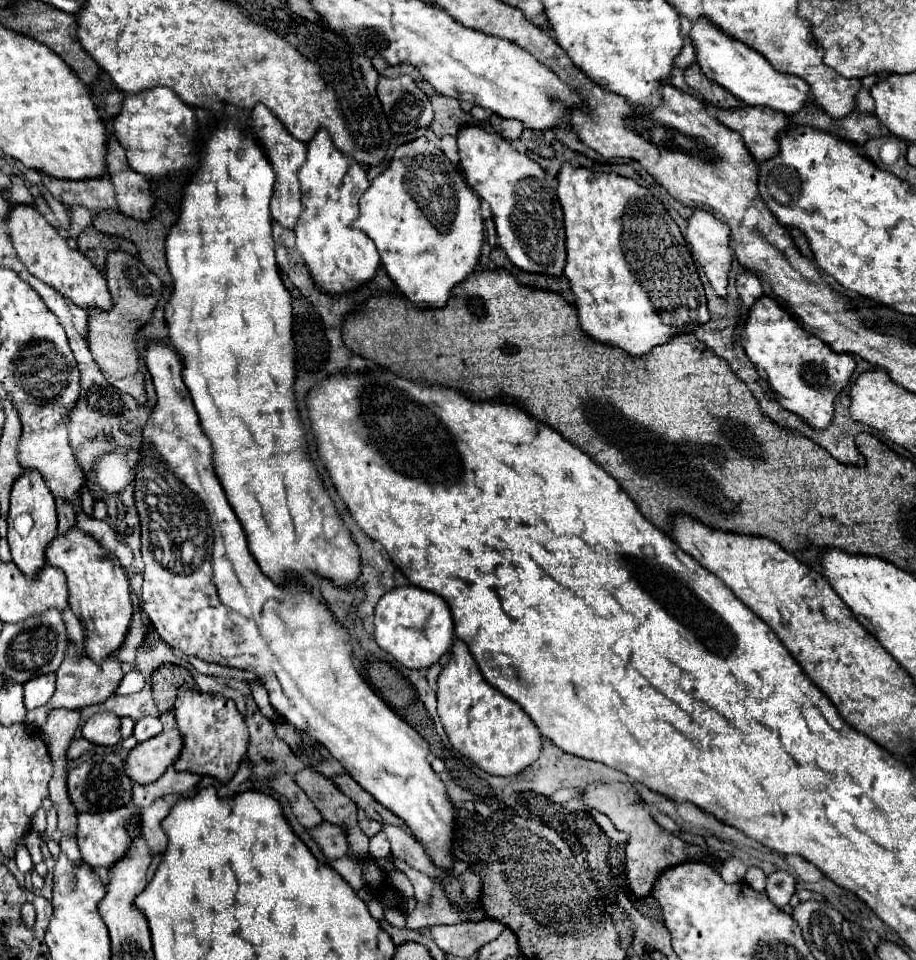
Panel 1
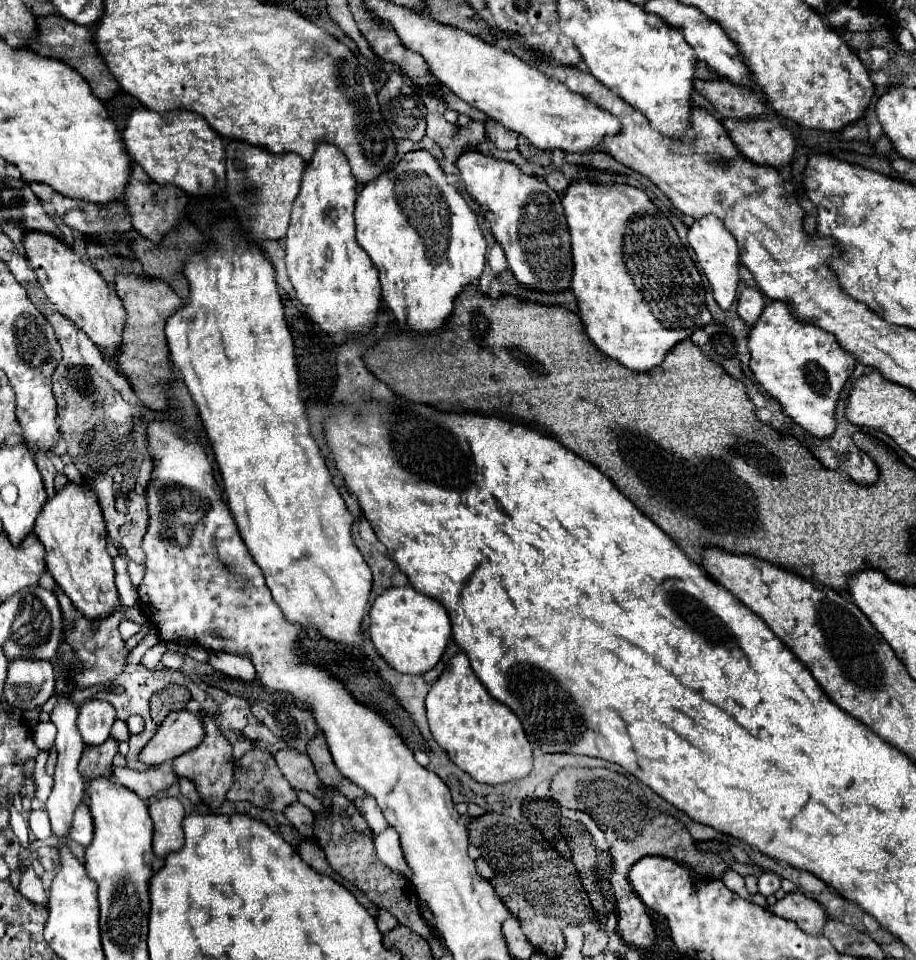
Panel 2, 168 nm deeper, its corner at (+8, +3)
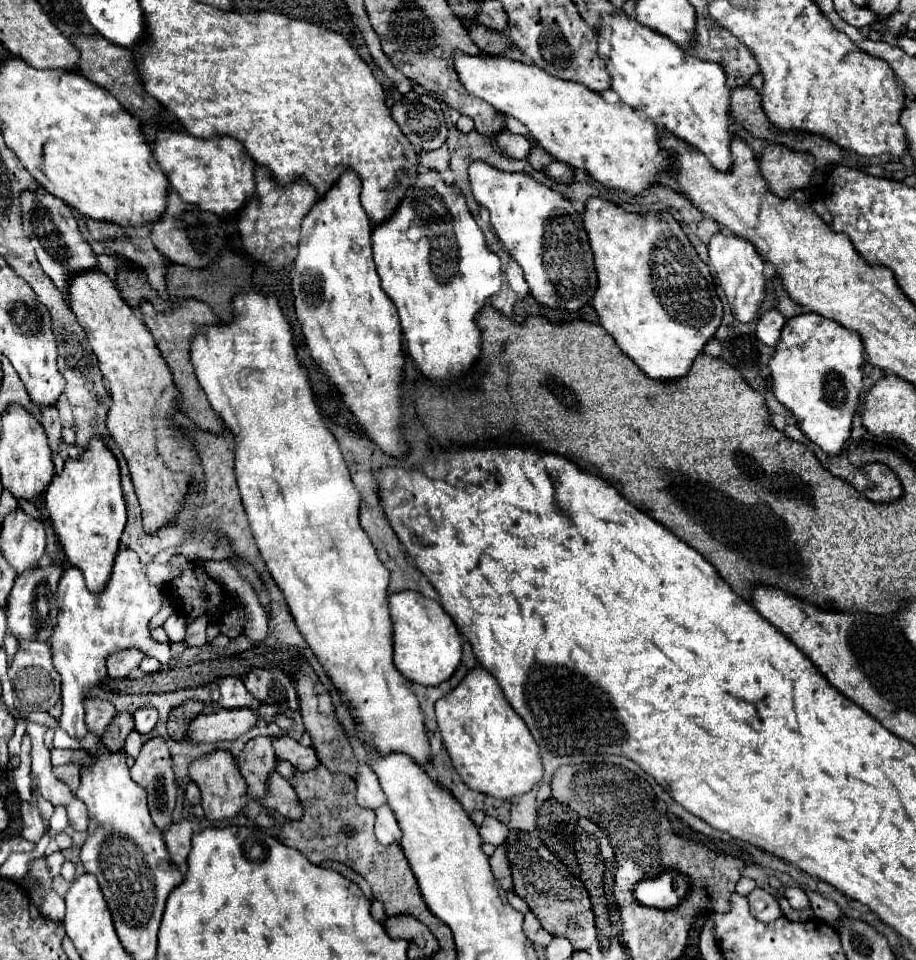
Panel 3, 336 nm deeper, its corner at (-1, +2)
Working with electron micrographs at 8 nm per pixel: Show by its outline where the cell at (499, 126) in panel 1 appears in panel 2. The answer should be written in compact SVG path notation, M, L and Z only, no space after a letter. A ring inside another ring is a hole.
M496 120L486 122L486 134L488 134L488 140L494 142L498 150L516 150L518 146L518 134L500 126L500 122Z

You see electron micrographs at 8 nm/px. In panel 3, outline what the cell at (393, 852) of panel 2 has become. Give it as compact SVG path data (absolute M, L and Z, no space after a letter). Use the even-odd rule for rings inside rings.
M383 805L381 809L375 811L377 819L375 819L375 835L383 845L389 843L399 843L401 841L401 829L395 821L393 811L389 809L389 805Z

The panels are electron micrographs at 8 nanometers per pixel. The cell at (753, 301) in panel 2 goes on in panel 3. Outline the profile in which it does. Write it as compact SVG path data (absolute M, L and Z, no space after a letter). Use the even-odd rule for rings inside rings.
M767 309L759 321L757 321L757 337L765 343L765 345L775 345L781 333L781 327L785 323L785 317L777 311L777 309Z

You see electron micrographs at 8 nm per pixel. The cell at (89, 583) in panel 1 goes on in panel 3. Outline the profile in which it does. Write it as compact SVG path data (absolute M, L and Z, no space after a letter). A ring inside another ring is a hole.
M93 437L81 459L65 461L61 477L53 477L43 495L53 529L59 537L67 563L83 573L91 593L105 591L113 573L113 563L119 551L119 539L127 521L125 501L119 479L119 465L99 437Z

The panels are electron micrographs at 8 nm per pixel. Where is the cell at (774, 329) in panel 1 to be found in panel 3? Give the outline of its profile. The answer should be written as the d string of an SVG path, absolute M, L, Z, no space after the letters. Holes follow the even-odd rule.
M801 313L787 319L787 323L781 329L779 343L775 345L775 353L769 359L769 371L775 389L773 393L777 401L793 413L799 429L829 455L839 455L845 441L851 435L851 419L863 387L863 363L865 361L861 337L855 331L849 331L843 325L825 319L817 313Z

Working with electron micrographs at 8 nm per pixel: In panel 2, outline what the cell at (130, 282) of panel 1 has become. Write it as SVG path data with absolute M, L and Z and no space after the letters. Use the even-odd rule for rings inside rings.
M116 276L116 292L124 302L124 308L128 312L126 328L124 328L124 342L120 350L120 358L116 360L116 366L120 374L128 378L132 384L136 396L142 400L144 406L152 410L166 410L168 408L168 396L164 392L164 386L174 380L176 372L170 362L168 344L164 336L164 326L168 316L172 312L180 310L184 306L182 298L162 280L150 280L150 278L136 278L136 276ZM156 338L156 344L154 344Z

